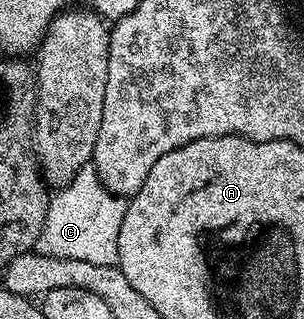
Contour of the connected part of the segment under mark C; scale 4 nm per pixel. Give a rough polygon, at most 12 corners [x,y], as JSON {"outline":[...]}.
{"outline":[[88,164],[51,195],[35,251],[117,265],[123,195]]}

